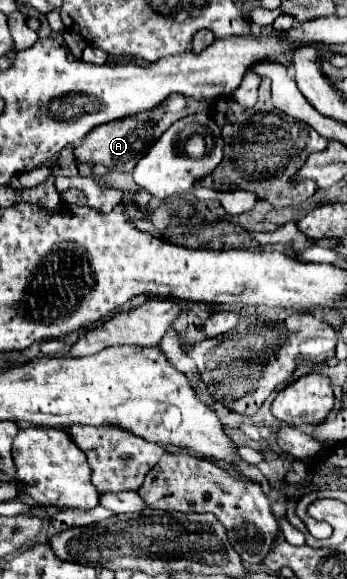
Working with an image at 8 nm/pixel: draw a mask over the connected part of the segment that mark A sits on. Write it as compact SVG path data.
M188 98L186 102L186 108L184 112L186 114L164 114L166 110L166 104L154 108L148 112L148 120L140 120L138 116L132 116L132 118L124 118L120 122L108 122L104 126L96 126L96 130L92 130L86 138L84 138L84 144L74 148L74 156L80 160L80 162L90 162L90 164L104 164L106 168L114 170L114 168L126 168L126 170L120 170L120 172L132 172L136 162L146 154L146 150L168 130L170 124L174 124L176 120L188 116L188 114L198 114L198 112L208 112L210 106L212 106L214 100L208 100L208 102L198 102L198 100L192 100Z

